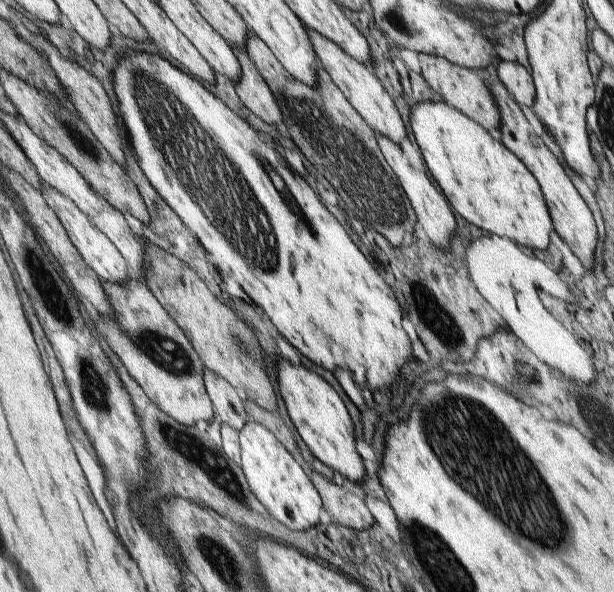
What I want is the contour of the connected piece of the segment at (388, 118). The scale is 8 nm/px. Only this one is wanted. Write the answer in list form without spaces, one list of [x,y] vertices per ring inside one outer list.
[[[306,28],[306,32],[310,36],[311,45],[314,46],[321,67],[327,70],[333,83],[343,92],[349,103],[361,114],[361,117],[375,133],[379,132],[400,145],[401,141],[407,137],[407,128],[399,111],[397,111],[397,107],[395,107],[395,103],[393,103],[393,99],[383,89],[379,79],[363,65],[363,62],[359,63],[359,60],[351,57],[339,44],[331,41],[322,33],[311,28]]]

